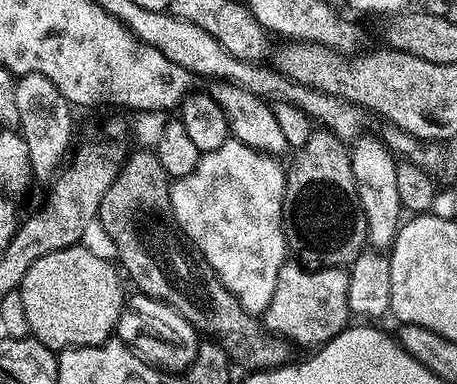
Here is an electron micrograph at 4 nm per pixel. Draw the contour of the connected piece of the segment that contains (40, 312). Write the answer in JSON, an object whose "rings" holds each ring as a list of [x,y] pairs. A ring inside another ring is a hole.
{"rings":[[[84,246],[58,249],[54,253],[46,253],[46,257],[38,257],[38,261],[34,261],[30,269],[26,269],[26,277],[22,277],[18,288],[22,306],[26,309],[26,321],[31,338],[37,339],[42,345],[57,353],[65,351],[68,347],[93,347],[99,343],[107,343],[113,338],[124,308],[125,280],[117,264],[111,258],[103,259],[98,252]]]}

